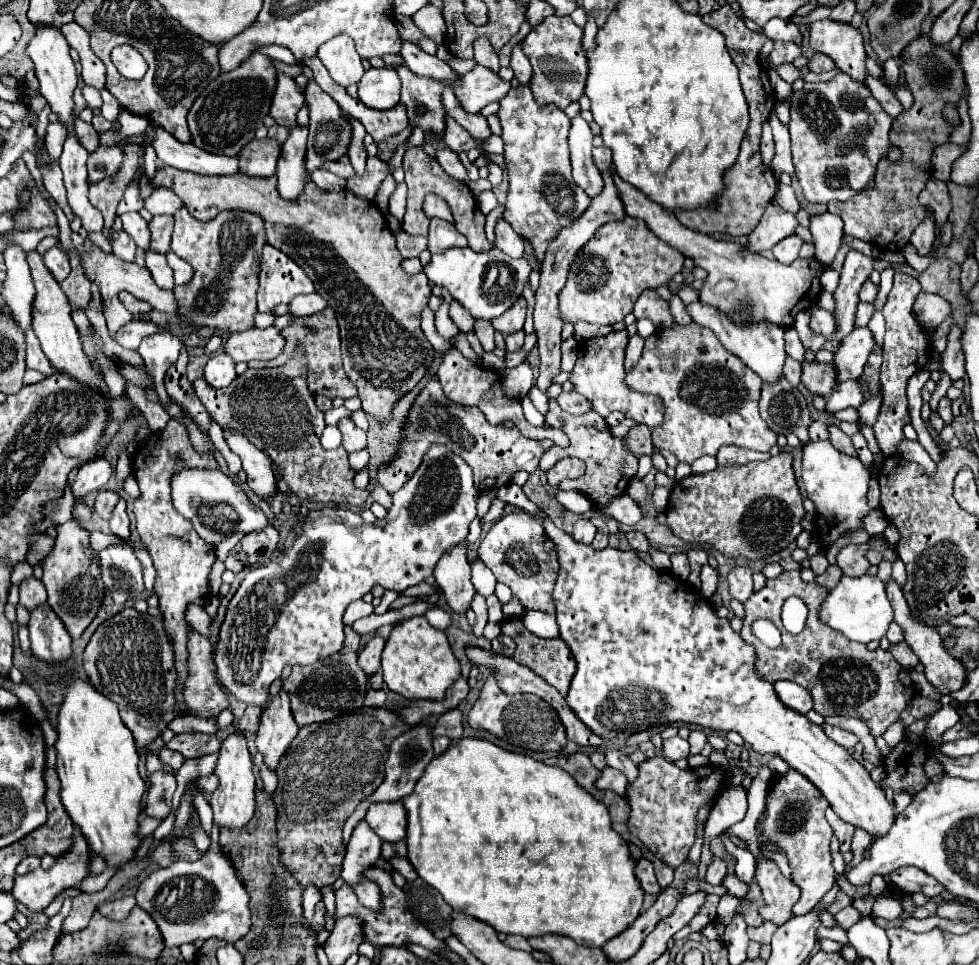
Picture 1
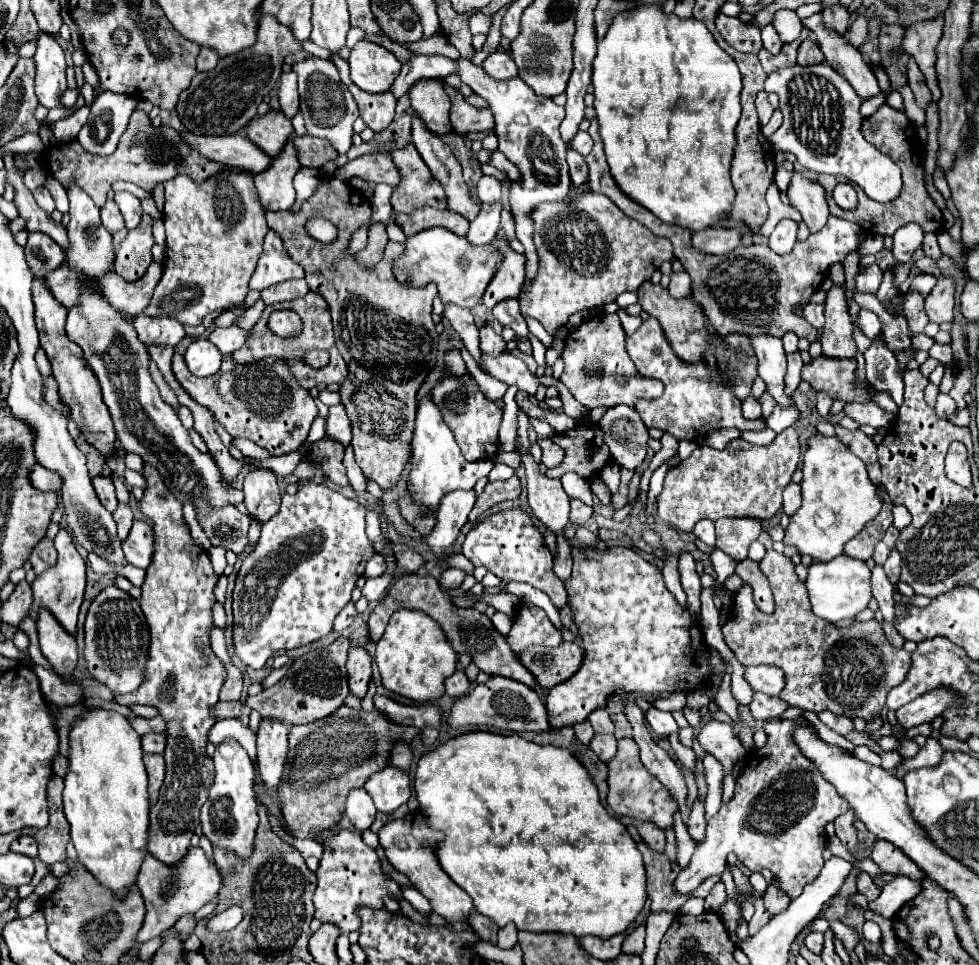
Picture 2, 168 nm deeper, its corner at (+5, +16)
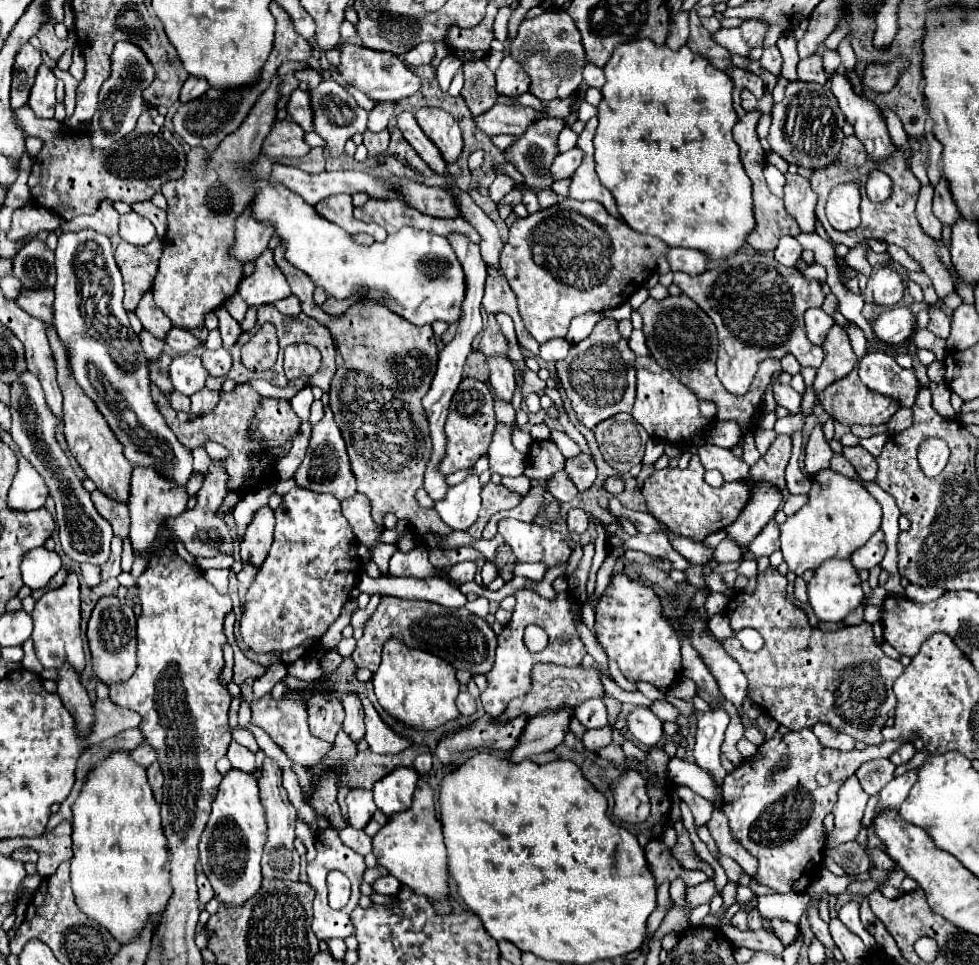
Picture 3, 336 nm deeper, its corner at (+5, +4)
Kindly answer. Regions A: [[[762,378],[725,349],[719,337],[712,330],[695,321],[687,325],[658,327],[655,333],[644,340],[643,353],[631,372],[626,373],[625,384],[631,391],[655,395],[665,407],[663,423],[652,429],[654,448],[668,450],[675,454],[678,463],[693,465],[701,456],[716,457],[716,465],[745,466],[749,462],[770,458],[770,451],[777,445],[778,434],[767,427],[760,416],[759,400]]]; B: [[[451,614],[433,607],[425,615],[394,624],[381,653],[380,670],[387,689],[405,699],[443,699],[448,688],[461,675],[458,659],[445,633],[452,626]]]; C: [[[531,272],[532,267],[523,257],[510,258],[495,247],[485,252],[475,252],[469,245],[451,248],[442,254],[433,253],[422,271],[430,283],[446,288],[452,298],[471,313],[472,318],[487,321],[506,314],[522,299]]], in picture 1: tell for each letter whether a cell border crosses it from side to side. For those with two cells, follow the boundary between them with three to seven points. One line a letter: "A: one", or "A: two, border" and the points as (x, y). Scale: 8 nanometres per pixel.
A: two, border (769, 453), (727, 445), (723, 446), (716, 456)
B: two, border (425, 615), (435, 627), (444, 631)
C: one

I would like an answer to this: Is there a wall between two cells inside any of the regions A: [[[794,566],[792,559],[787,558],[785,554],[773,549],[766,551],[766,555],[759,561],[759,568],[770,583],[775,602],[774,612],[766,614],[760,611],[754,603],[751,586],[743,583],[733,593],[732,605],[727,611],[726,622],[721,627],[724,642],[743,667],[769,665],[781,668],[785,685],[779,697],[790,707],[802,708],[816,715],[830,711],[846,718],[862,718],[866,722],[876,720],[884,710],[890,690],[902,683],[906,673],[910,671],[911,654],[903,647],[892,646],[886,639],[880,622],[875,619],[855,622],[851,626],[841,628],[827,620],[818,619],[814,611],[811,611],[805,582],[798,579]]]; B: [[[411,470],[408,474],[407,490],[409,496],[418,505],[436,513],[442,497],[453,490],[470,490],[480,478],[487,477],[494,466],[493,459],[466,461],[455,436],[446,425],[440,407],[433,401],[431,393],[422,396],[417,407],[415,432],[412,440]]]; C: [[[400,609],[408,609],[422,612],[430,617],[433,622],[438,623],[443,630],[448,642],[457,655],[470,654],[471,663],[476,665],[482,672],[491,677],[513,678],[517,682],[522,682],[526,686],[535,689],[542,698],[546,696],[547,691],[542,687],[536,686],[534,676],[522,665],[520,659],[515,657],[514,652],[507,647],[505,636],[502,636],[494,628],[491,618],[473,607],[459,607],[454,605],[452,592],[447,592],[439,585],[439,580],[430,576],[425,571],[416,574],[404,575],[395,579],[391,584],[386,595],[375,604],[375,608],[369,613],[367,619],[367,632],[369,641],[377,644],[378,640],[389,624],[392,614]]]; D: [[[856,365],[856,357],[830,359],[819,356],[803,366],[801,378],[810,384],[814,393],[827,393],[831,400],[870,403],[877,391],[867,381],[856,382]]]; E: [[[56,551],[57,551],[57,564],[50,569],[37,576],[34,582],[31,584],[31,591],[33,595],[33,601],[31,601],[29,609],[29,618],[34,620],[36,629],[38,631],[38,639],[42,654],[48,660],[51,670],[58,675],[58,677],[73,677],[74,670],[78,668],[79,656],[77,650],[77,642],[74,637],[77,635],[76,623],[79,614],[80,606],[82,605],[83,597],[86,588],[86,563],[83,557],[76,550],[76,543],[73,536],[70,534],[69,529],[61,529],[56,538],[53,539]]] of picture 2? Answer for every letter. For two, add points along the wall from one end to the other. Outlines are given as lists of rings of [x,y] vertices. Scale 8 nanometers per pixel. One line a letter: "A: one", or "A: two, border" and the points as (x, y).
A: one
B: one
C: one
D: one
E: two, border (35, 623), (38, 615), (44, 609), (73, 637)

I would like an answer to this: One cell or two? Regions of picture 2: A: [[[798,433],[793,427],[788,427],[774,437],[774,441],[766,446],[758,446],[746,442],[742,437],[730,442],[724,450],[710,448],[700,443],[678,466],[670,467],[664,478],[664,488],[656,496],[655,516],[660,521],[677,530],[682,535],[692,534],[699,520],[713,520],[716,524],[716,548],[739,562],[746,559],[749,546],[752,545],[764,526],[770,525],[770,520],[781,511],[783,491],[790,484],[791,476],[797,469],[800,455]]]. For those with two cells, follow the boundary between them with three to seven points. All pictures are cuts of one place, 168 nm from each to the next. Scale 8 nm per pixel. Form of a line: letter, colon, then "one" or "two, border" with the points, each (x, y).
A: two, border (715, 523), (722, 517), (752, 516), (757, 517), (764, 525)

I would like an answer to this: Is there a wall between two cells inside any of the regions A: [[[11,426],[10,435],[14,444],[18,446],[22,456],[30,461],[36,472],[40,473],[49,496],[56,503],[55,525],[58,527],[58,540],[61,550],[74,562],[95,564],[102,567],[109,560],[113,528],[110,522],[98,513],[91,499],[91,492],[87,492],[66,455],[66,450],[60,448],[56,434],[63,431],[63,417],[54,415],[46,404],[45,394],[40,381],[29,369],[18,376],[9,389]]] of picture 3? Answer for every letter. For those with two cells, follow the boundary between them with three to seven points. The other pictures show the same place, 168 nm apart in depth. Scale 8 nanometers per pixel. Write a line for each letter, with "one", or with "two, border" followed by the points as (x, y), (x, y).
A: one

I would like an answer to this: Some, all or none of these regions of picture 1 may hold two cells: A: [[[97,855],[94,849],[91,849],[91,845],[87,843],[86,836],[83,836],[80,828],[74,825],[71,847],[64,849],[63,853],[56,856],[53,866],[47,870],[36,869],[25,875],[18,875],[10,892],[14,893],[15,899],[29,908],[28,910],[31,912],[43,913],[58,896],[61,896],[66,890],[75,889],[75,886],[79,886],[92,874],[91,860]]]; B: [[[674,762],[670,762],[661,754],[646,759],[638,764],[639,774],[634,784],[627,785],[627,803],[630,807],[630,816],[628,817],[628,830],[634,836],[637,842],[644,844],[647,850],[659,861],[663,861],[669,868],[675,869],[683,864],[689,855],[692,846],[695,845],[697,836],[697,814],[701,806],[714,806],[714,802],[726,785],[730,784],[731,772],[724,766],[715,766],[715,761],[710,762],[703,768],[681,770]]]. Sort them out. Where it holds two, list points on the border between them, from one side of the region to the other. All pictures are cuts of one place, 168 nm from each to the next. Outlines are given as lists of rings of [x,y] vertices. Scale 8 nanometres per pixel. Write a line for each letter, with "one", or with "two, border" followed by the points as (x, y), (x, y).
A: one
B: one

